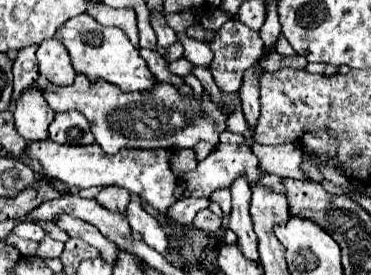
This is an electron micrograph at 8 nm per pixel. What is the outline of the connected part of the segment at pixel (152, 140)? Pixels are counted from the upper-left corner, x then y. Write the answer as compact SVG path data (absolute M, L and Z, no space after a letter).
M76 76L72 86L66 88L58 88L54 84L48 84L44 88L44 96L50 104L50 108L54 112L66 112L66 110L78 110L82 112L88 122L92 124L92 132L96 138L96 144L100 144L108 154L118 152L120 148L192 148L198 142L210 142L210 144L218 144L218 136L226 130L226 118L230 116L230 108L226 106L218 106L212 102L210 94L204 92L202 100L196 102L190 94L182 96L178 92L178 88L174 84L168 82L156 82L152 90L146 92L122 92L118 86L114 84L106 84L104 80L98 80L98 84L90 84L86 80L86 76Z

